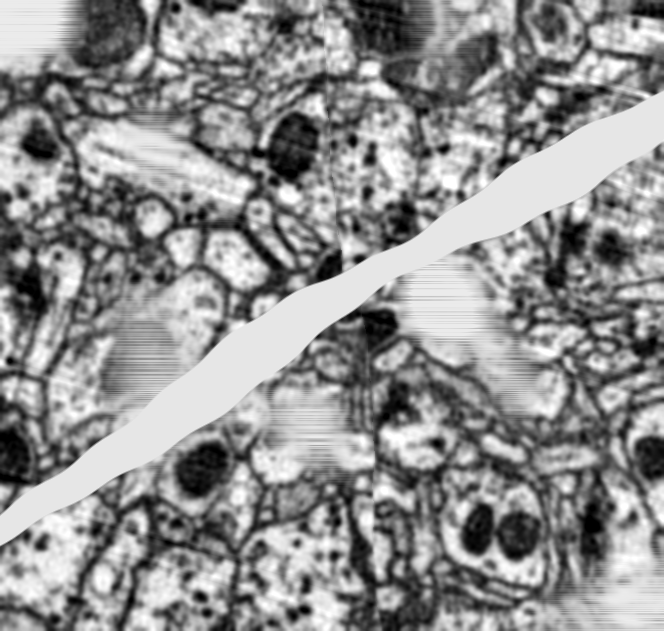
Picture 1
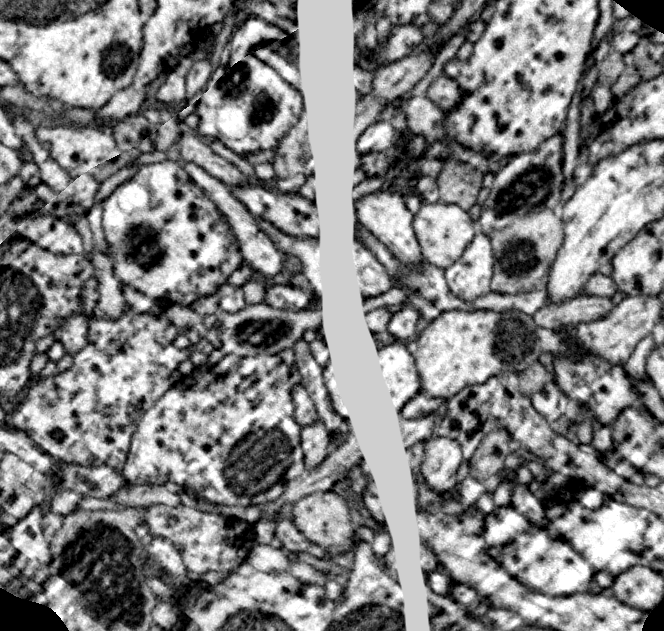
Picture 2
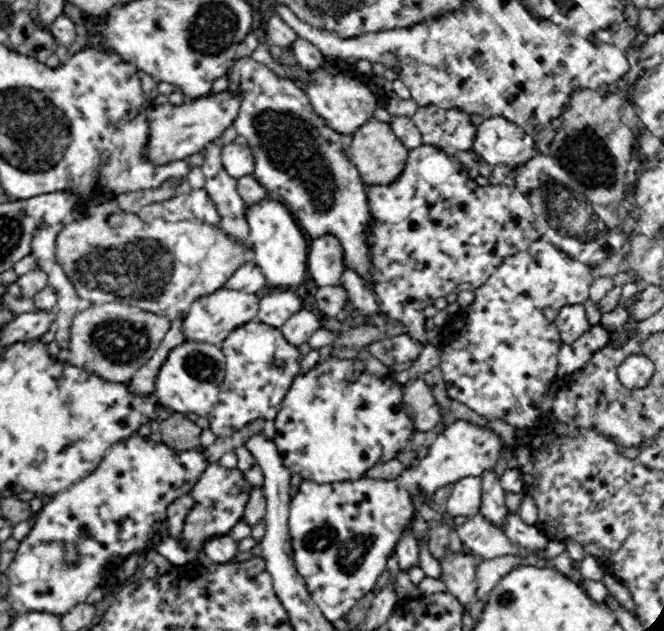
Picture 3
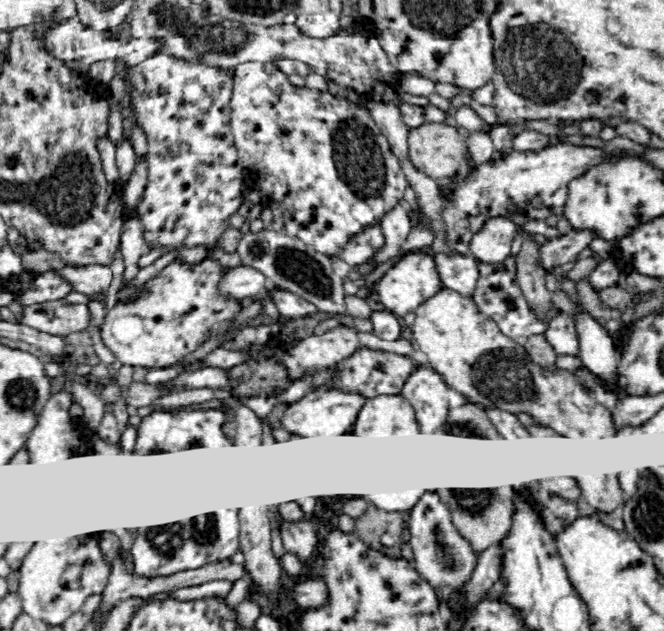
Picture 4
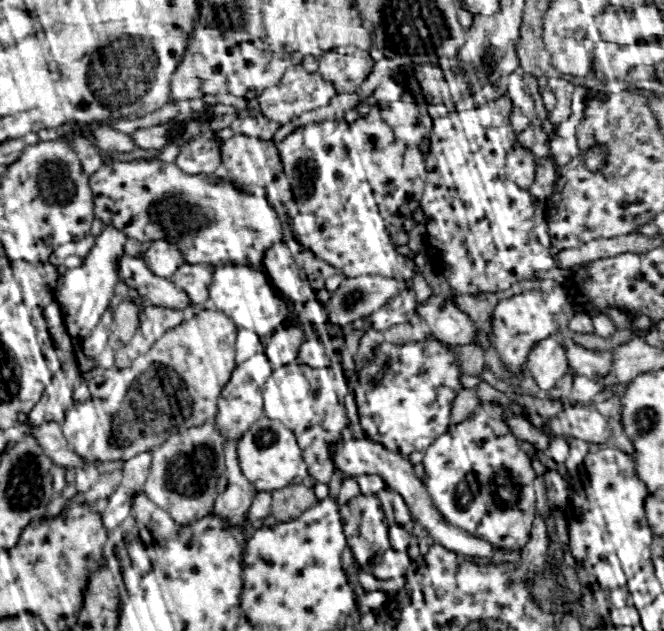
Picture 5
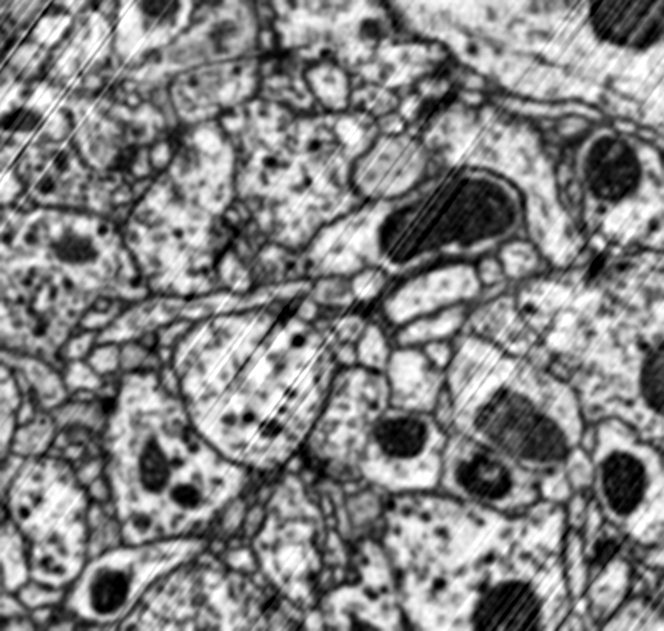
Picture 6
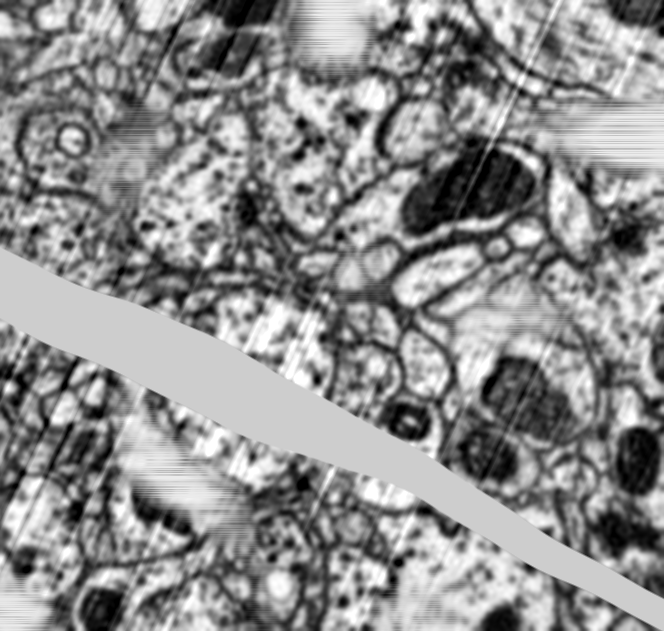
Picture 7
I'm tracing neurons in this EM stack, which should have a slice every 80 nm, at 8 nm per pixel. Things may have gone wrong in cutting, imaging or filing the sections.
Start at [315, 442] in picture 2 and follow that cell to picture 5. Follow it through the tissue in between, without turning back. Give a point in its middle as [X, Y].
[282, 273]

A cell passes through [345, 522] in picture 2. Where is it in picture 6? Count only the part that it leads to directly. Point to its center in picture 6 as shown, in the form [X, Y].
[396, 164]

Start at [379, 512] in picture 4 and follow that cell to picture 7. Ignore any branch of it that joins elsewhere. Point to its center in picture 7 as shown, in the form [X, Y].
[354, 527]

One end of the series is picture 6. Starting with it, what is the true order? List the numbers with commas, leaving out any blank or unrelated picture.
6, 7, 3, 5, 1, 4, 2

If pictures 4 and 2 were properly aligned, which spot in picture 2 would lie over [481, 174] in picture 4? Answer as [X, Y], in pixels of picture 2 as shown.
[370, 517]

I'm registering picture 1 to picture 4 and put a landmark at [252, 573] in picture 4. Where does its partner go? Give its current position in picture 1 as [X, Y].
[426, 579]

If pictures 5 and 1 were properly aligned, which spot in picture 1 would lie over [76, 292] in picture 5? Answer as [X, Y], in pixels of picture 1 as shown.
[62, 256]

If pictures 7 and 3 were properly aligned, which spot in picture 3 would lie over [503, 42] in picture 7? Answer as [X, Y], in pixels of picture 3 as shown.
[373, 31]

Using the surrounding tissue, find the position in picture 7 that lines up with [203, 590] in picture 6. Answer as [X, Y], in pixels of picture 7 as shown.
[191, 613]

